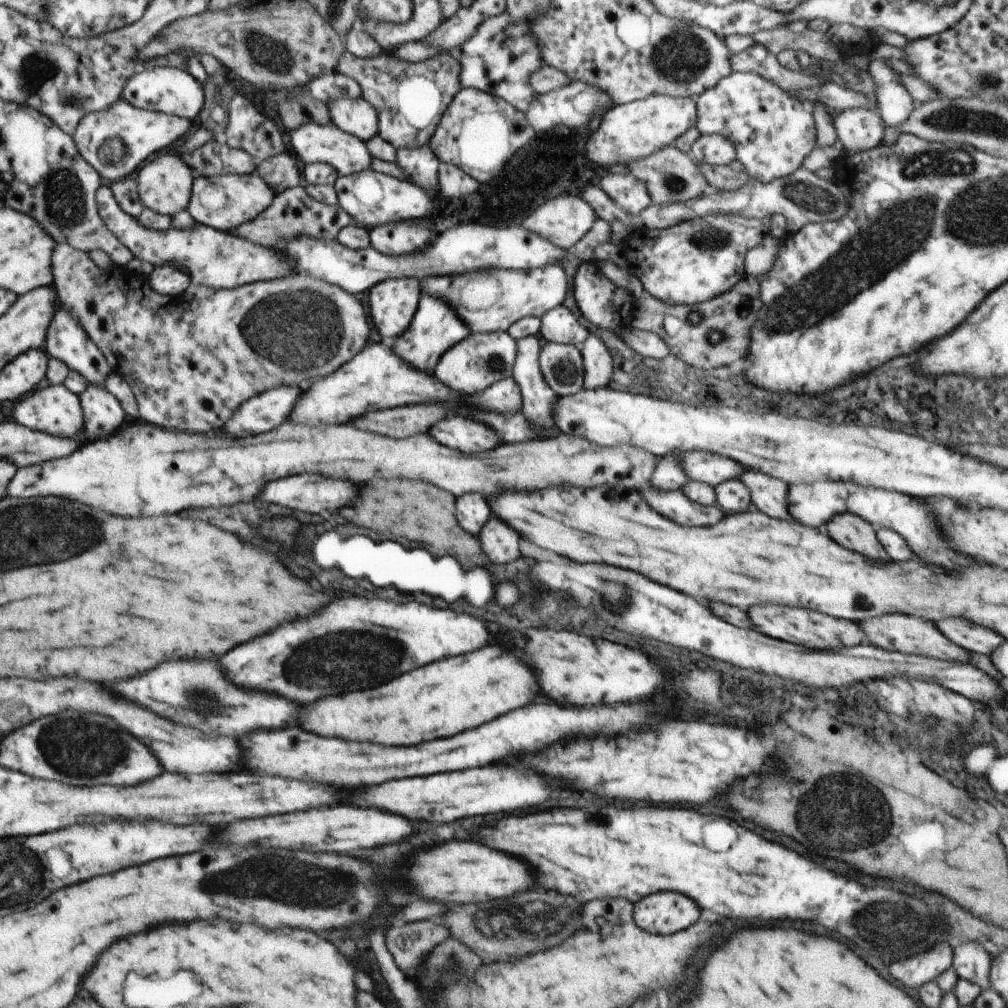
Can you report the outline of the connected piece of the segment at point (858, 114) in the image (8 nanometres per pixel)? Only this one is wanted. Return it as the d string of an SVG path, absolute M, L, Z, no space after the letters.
M864 108L835 113L833 124L838 145L847 153L862 153L878 147L887 127L876 111Z

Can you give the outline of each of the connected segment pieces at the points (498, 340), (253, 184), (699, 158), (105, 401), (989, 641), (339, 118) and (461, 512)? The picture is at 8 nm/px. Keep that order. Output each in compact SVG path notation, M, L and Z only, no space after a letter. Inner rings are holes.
M507 331L494 333L470 333L459 344L440 356L435 376L444 382L448 388L463 394L476 396L504 378L513 376L513 367L516 359L516 340Z
M256 172L248 175L199 177L195 179L191 191L191 203L186 210L192 219L202 226L228 232L239 228L244 222L256 219L276 196Z
M720 134L701 135L694 146L691 155L696 163L706 162L711 166L728 166L736 160L736 146Z
M89 386L79 395L84 411L86 440L108 438L126 420L123 406L112 393L100 386Z
M945 618L935 625L948 640L970 653L992 654L992 651L1002 642L1002 636L998 636L996 632L982 628L978 624L966 622L963 618Z
M363 97L334 98L326 105L331 122L340 130L366 143L379 135L379 119L372 104Z
M464 494L456 502L456 518L470 534L478 534L488 522L490 514L490 506L482 494Z

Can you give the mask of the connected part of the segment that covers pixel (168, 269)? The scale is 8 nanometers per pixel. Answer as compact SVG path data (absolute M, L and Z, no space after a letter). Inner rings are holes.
M172 265L158 266L149 275L149 283L156 293L168 296L183 295L191 285L191 278Z

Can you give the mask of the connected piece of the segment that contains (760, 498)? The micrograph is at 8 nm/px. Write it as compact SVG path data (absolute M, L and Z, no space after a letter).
M744 469L737 478L750 489L752 505L758 510L780 520L792 520L786 510L788 485L783 480L752 469Z

